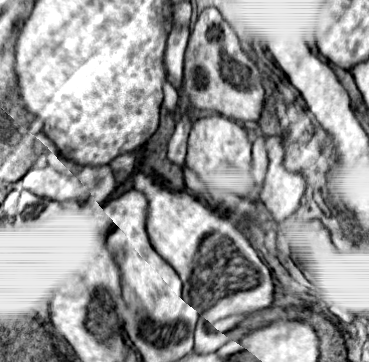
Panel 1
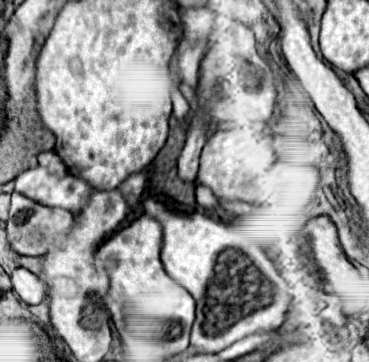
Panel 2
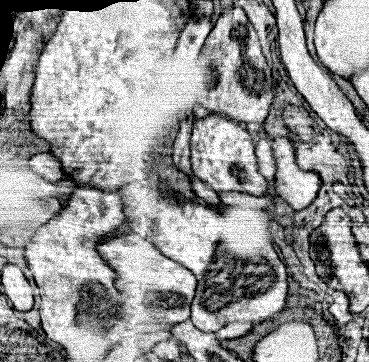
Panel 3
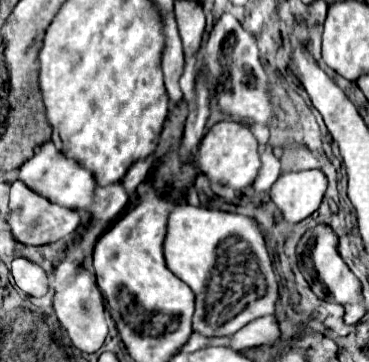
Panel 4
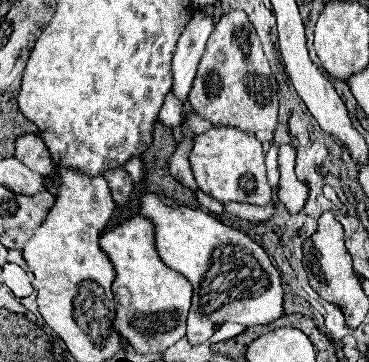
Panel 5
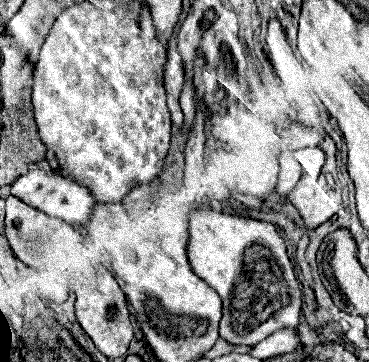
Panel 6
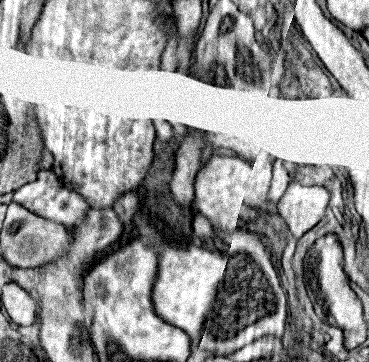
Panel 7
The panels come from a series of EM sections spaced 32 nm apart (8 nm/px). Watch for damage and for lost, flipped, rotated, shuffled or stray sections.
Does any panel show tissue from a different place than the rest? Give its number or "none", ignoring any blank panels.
none

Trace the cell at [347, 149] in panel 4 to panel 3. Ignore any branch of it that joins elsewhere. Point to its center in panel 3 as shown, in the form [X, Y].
[327, 99]

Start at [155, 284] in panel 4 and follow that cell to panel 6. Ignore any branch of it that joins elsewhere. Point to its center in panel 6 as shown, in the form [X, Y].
[180, 312]

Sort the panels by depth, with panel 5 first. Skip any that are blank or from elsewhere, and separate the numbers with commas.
5, 3, 1, 2, 7, 6, 4

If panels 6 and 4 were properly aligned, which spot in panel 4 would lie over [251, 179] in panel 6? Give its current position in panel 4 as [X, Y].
[234, 172]

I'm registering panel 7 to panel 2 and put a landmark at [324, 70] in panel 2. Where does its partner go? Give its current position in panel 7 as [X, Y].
[332, 29]

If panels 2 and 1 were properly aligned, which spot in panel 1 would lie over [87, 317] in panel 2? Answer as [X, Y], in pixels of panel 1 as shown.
[95, 320]

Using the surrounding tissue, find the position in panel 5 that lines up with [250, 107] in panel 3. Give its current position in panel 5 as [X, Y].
[259, 116]

